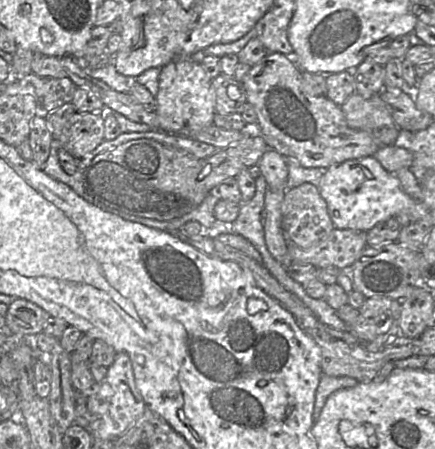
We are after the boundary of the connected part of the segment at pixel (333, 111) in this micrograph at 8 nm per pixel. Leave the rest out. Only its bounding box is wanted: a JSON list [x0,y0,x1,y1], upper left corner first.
[242,53,380,168]

